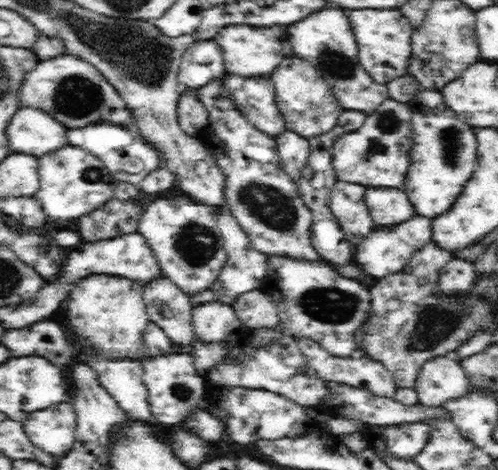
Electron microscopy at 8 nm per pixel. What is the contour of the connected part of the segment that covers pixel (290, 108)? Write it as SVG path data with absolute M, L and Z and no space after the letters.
M289 55L272 71L271 78L287 130L309 139L313 135L327 133L337 125L344 108L331 90L326 76L321 75L312 63L295 55Z

